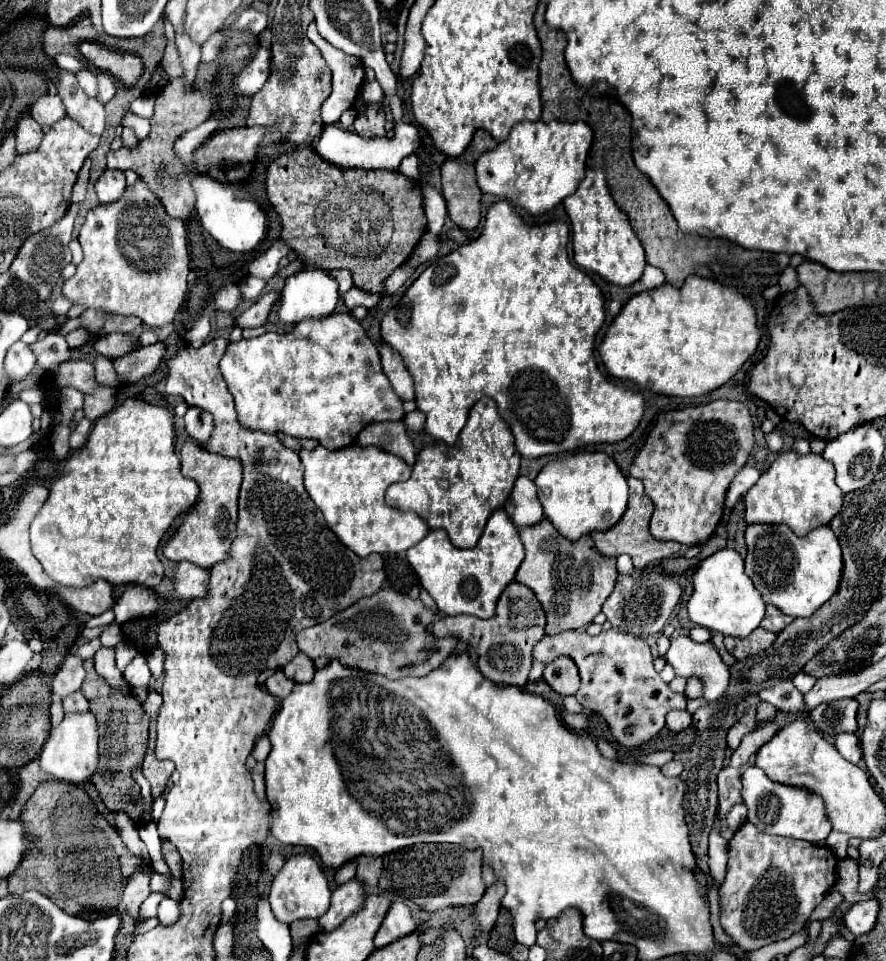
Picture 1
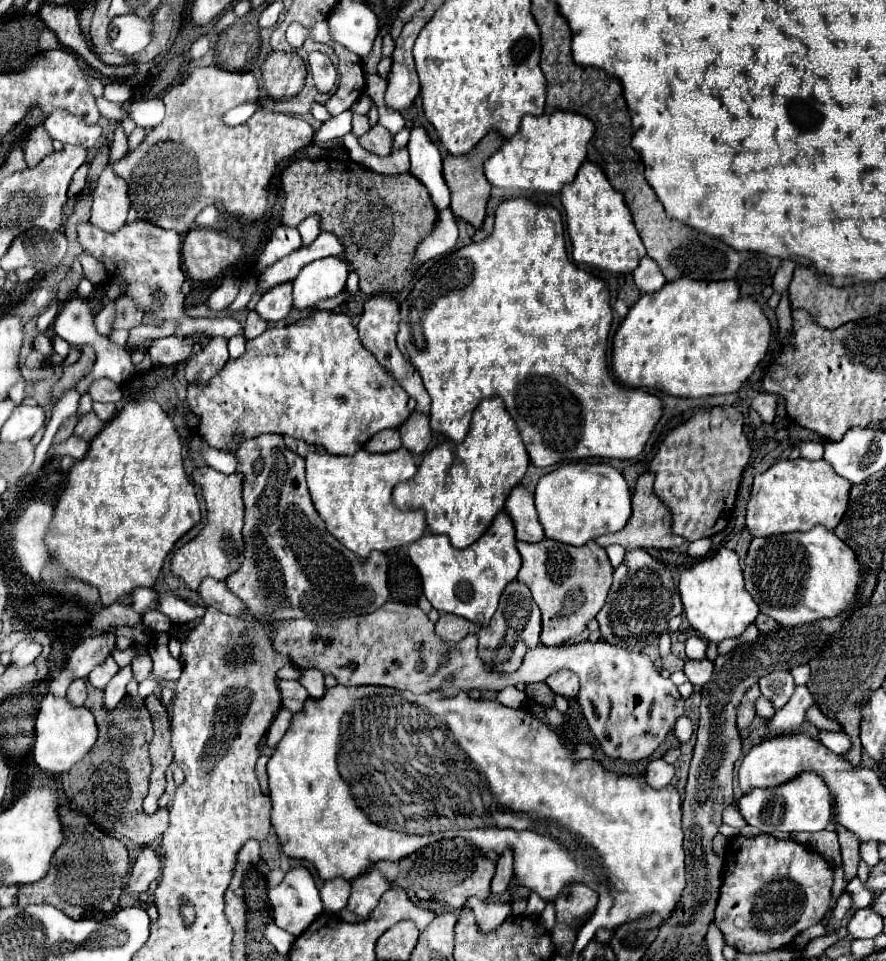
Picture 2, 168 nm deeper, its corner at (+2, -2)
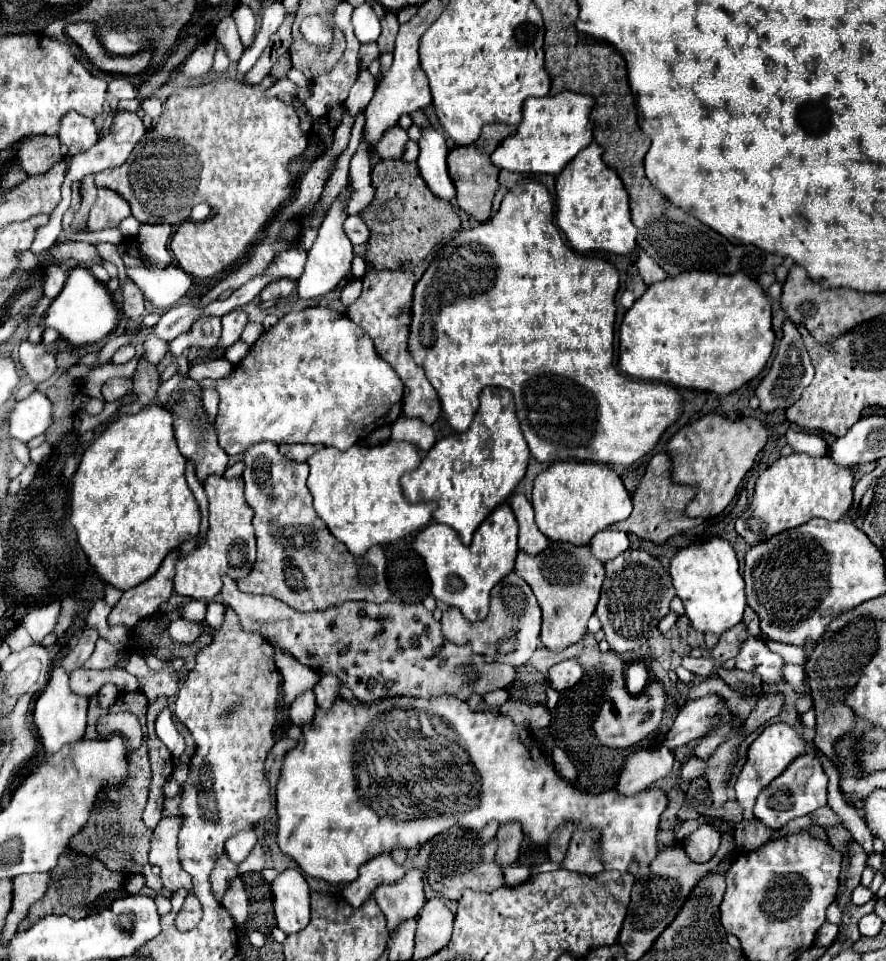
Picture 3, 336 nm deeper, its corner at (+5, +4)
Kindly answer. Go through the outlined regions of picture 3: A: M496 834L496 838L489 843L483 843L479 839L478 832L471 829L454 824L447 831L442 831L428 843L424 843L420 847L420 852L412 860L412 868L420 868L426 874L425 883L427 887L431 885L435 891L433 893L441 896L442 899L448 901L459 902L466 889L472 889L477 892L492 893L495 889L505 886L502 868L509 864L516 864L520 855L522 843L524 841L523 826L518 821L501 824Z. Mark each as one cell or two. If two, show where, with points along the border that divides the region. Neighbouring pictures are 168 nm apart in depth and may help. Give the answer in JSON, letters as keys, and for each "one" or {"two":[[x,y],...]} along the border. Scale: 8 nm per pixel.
{"A":{"two":[[496,838],[495,860],[501,868]]}}

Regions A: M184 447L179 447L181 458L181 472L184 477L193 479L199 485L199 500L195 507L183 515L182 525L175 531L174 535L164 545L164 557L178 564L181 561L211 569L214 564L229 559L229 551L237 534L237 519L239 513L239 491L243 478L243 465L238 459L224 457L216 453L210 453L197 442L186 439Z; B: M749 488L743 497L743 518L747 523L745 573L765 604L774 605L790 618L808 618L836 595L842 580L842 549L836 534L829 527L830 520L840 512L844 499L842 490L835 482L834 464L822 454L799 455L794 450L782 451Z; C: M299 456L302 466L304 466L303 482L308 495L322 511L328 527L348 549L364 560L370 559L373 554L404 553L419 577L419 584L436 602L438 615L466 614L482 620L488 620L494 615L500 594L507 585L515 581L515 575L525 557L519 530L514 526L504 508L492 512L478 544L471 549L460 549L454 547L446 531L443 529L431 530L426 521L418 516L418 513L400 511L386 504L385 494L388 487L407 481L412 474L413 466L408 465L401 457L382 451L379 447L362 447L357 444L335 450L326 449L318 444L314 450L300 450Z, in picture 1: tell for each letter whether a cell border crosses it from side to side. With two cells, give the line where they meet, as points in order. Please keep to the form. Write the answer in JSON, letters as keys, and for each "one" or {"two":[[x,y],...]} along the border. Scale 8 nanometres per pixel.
{"A":"one","B":{"two":[[747,525],[785,524],[800,536],[807,534],[815,526],[828,525]]},"C":{"two":[[430,529],[417,542],[405,553]]}}

